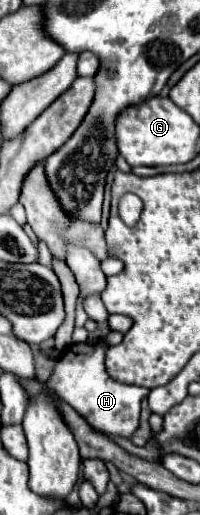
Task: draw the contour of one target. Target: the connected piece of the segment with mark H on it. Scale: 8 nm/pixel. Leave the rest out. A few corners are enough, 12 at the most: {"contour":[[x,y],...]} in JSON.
{"contour":[[106,347],[56,359],[48,387],[94,429],[132,439],[150,389],[110,379]]}

